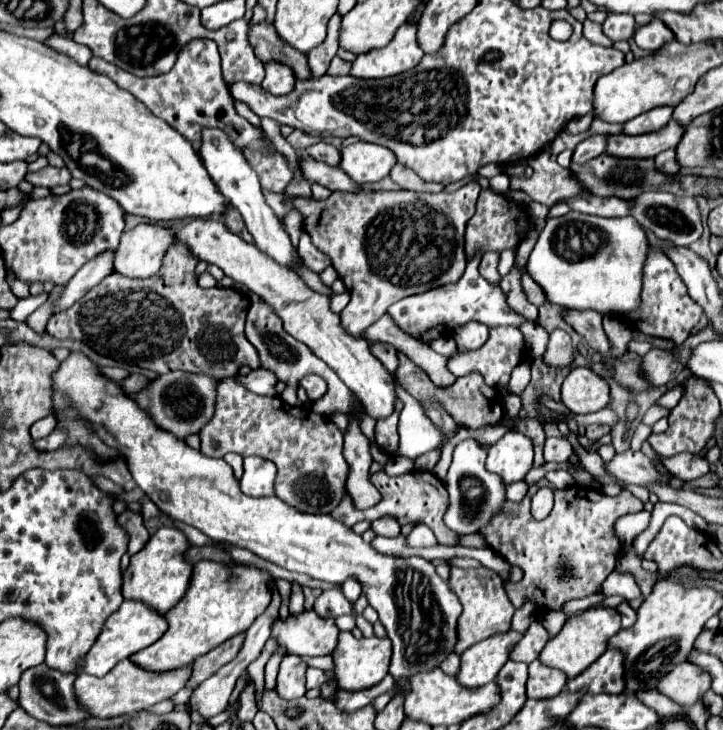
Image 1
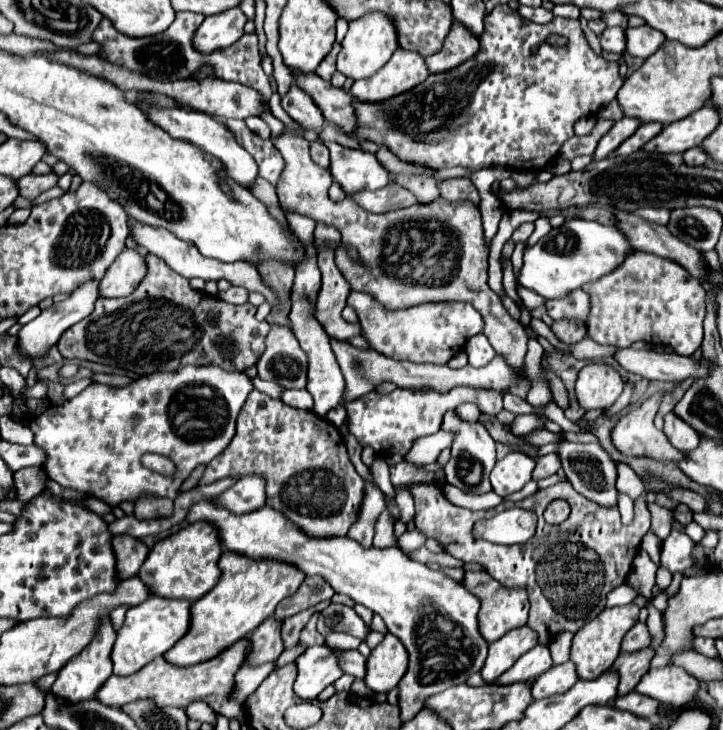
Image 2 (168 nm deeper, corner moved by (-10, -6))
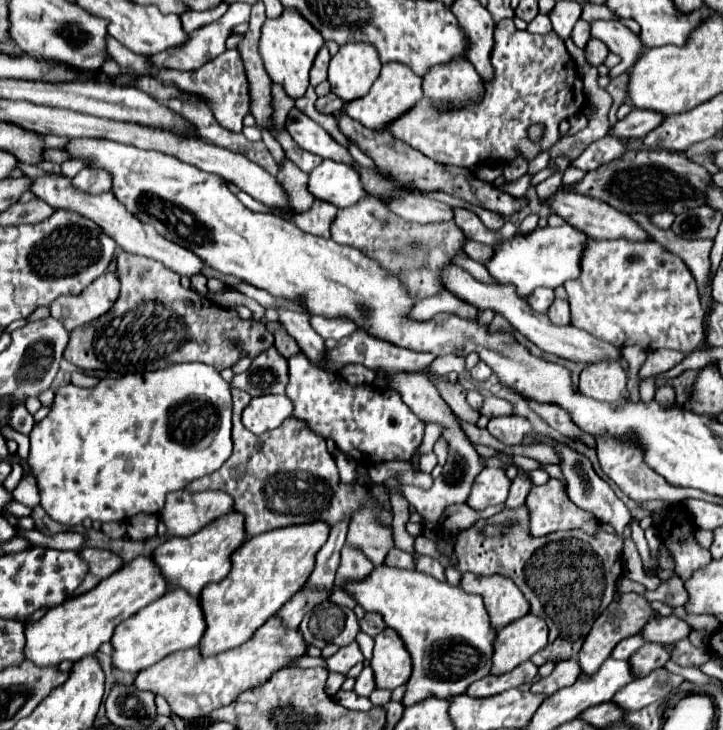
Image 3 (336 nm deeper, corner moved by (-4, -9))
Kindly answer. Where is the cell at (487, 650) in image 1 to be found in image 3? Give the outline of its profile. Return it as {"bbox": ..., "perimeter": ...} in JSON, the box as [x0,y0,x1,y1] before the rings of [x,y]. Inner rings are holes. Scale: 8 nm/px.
{"bbox":[490,613,548,675],"perimeter":[[[530,613],[498,629],[494,641],[492,669],[490,669],[492,675],[502,675],[512,671],[518,663],[528,661],[546,643],[548,643],[546,623]]]}

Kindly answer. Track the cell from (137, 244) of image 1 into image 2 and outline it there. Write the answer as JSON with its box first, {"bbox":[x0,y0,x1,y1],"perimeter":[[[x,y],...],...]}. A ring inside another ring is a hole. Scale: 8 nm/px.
{"bbox":[100,250,146,298],"perimeter":[[[124,250],[106,276],[100,280],[100,296],[102,298],[122,298],[130,296],[138,282],[146,274],[146,262],[144,256],[138,254],[136,250]]]}

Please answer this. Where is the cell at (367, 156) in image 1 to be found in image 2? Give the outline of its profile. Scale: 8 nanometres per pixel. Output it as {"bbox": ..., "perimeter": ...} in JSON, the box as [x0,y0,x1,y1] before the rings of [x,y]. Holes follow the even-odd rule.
{"bbox":[324,140,390,196],"perimeter":[[[324,140],[324,144],[330,150],[330,174],[348,196],[358,190],[378,190],[390,182],[388,170],[376,160],[374,154],[344,148],[328,140]]]}

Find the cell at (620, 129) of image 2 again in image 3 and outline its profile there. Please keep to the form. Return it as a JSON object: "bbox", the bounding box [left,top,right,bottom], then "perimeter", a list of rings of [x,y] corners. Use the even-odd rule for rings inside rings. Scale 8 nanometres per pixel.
{"bbox":[610,109,664,139],"perimeter":[[[632,109],[622,121],[616,121],[610,127],[610,135],[614,137],[634,137],[642,139],[648,131],[656,129],[664,117],[656,117],[656,113],[644,113],[644,109]]]}

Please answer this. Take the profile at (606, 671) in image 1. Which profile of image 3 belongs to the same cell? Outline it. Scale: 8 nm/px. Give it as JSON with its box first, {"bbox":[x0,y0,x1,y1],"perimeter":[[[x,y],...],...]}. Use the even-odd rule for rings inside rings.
{"bbox":[630,643,670,679],"perimeter":[[[644,643],[644,647],[640,647],[630,659],[630,669],[632,669],[632,675],[638,679],[638,677],[644,677],[648,675],[650,671],[654,669],[660,669],[664,667],[664,663],[670,659],[670,653],[666,647],[658,645],[658,643]]]}

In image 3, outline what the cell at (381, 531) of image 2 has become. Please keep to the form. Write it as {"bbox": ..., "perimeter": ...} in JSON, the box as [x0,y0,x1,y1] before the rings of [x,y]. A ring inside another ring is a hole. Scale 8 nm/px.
{"bbox":[186,389,392,537],"perimeter":[[[232,389],[232,397],[234,451],[220,469],[192,481],[186,491],[196,493],[206,489],[220,489],[230,493],[236,501],[236,511],[246,517],[246,531],[250,537],[272,529],[314,521],[326,521],[330,527],[334,527],[346,515],[352,517],[362,507],[374,513],[380,527],[392,529],[392,509],[386,509],[380,501],[376,501],[366,487],[342,483],[326,441],[316,435],[302,419],[288,417],[280,427],[266,431],[264,435],[254,435],[242,425],[240,417],[244,407],[250,403],[250,395],[240,389]]]}

